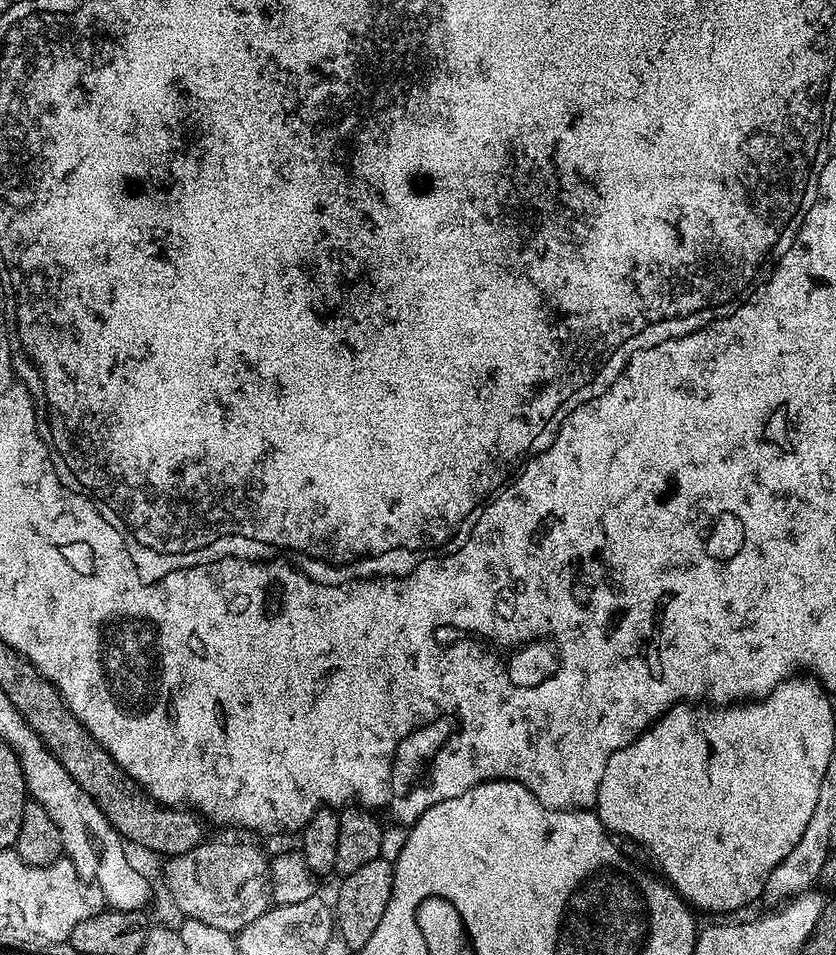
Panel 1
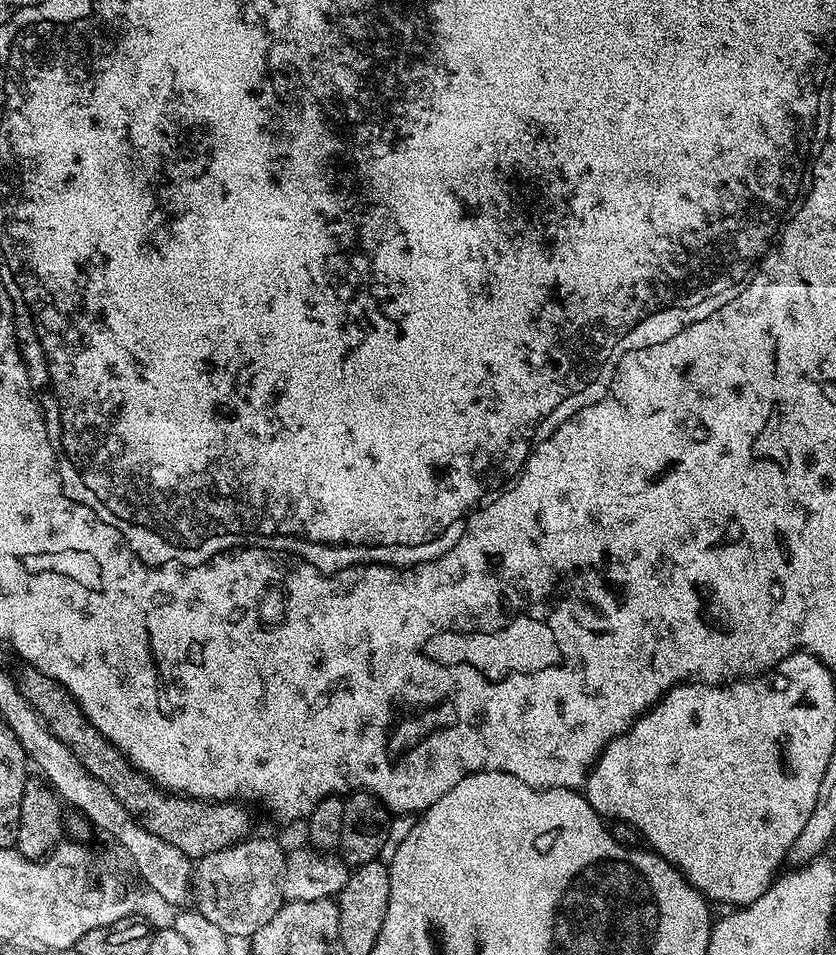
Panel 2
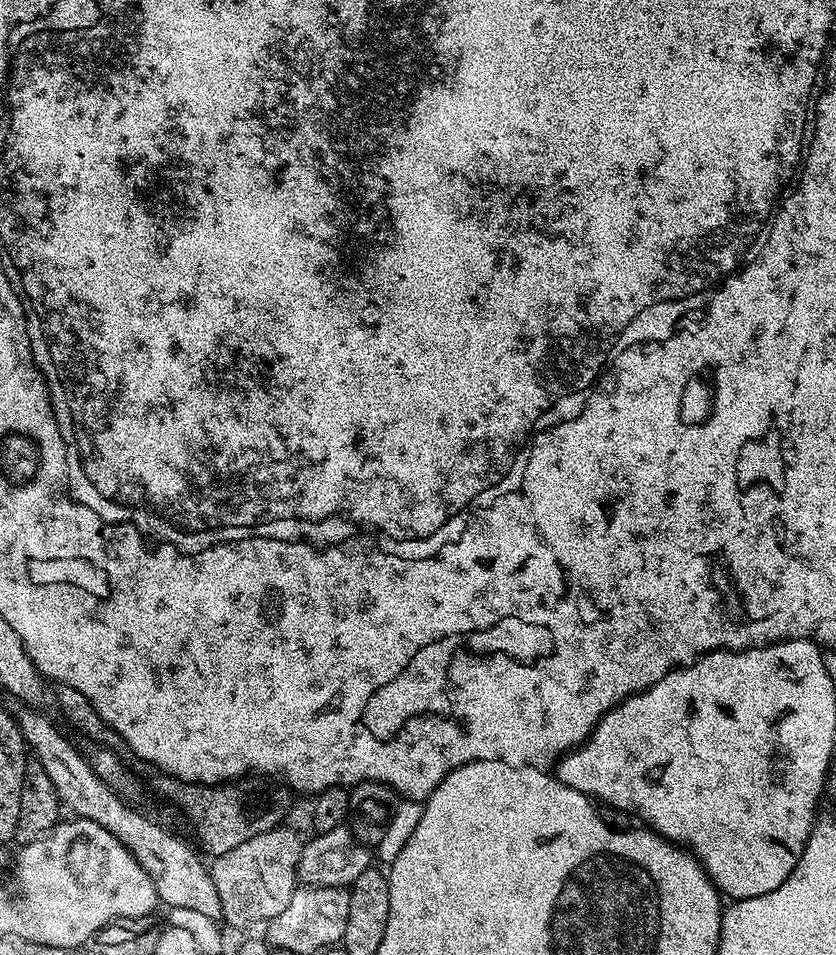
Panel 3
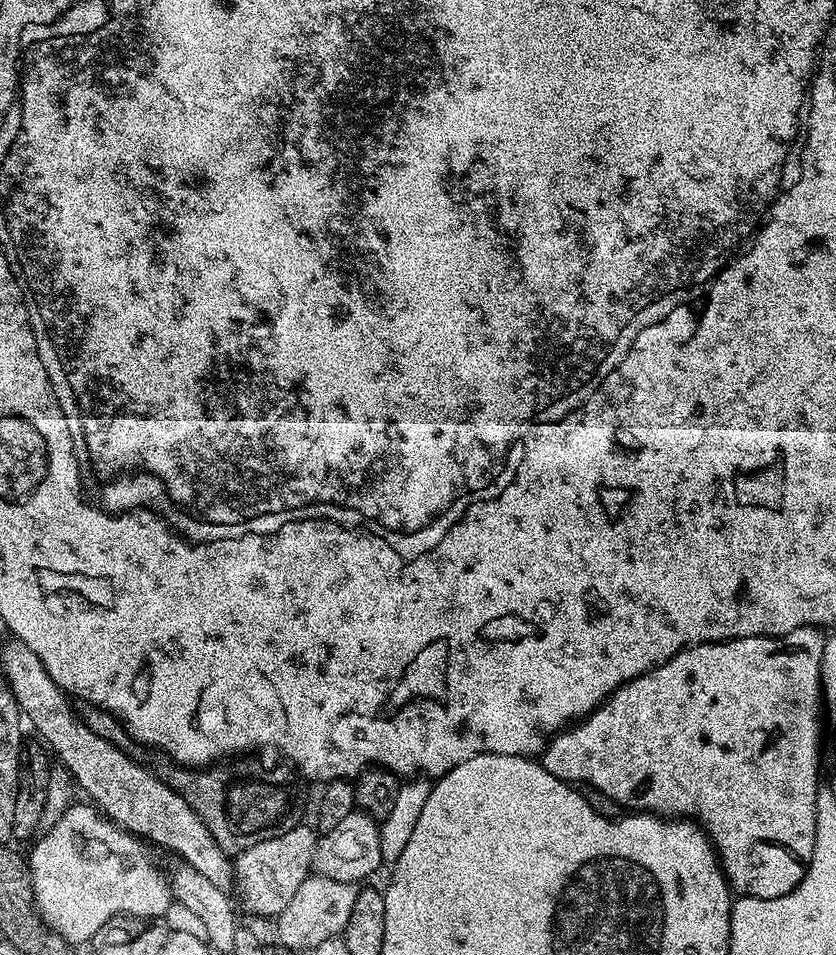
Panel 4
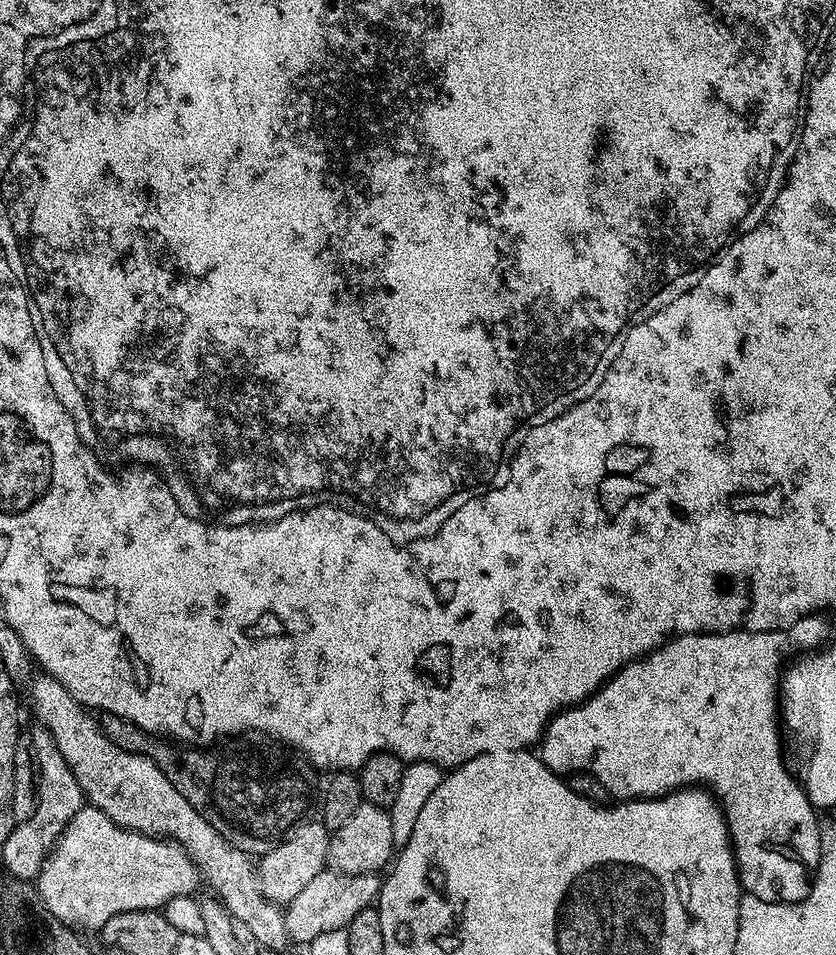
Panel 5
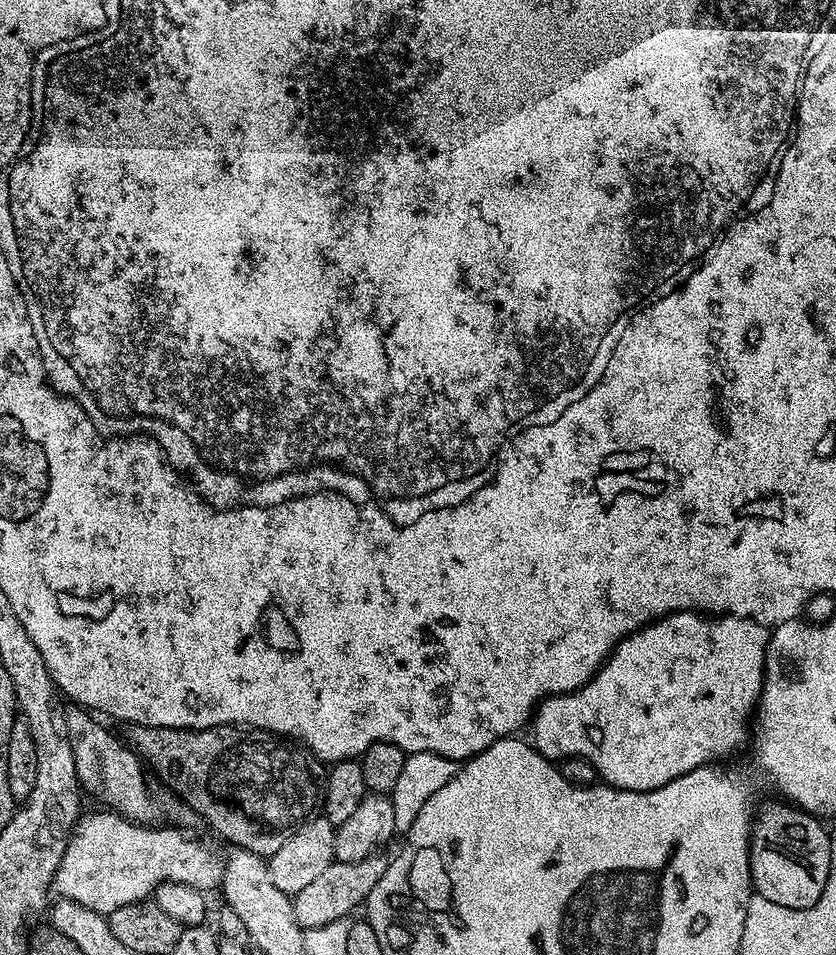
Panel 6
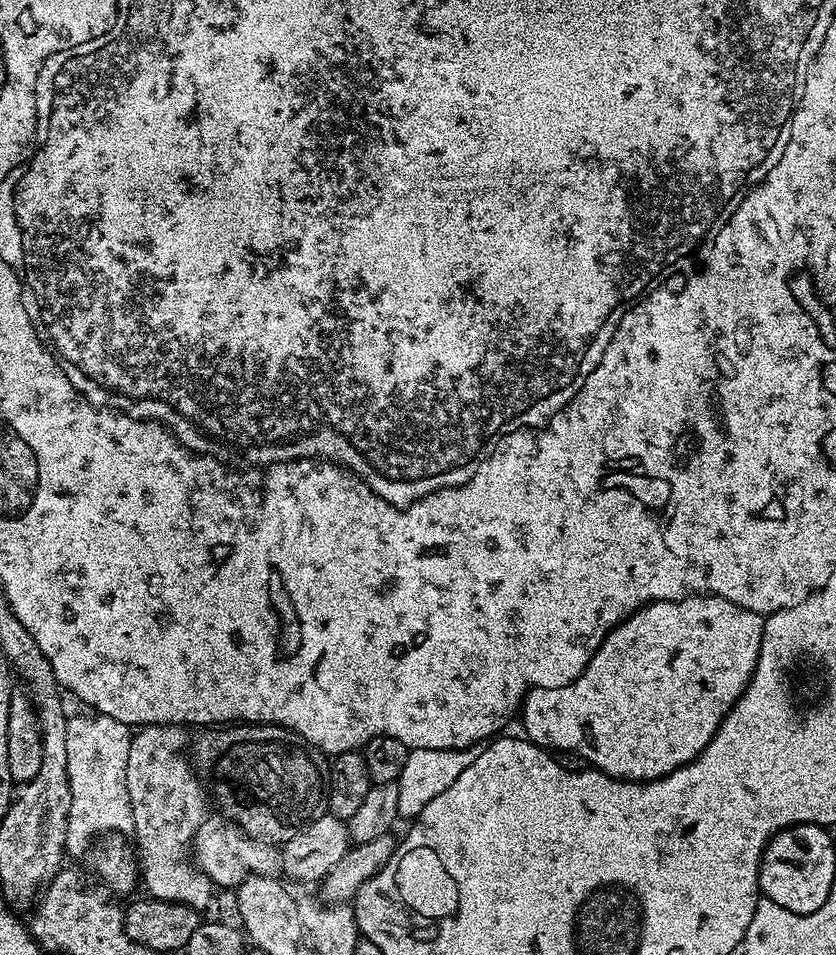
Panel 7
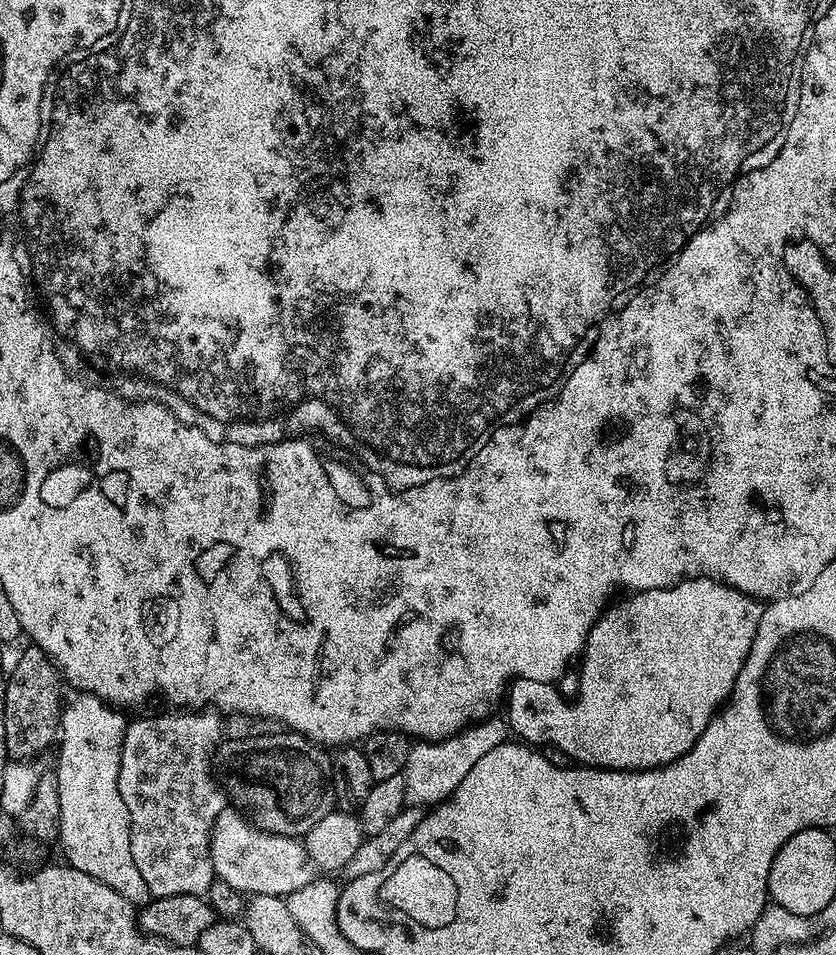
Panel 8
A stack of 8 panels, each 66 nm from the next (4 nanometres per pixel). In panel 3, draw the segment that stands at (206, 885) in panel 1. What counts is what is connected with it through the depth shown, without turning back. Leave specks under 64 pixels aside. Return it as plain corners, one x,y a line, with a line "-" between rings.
281,826
266,834
258,834
258,838
250,838
242,842
242,846
234,846
234,850
226,850
226,854
215,857
211,861
210,871
214,887
221,898
221,914
225,925
232,928
248,928
251,924
267,925
269,920
278,918
290,898
296,893
298,877
296,867
302,847
302,836
289,826

